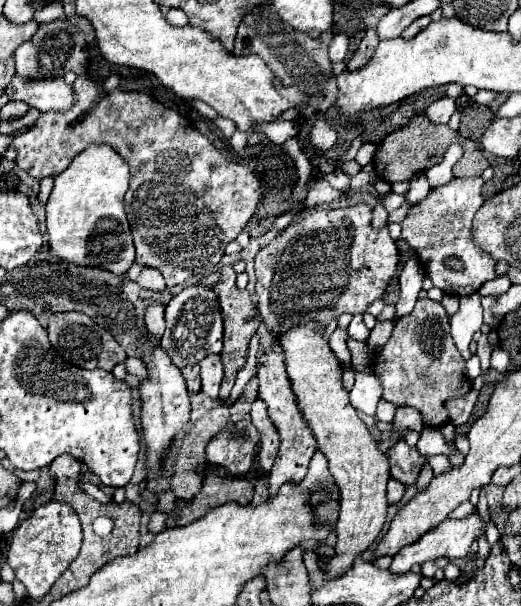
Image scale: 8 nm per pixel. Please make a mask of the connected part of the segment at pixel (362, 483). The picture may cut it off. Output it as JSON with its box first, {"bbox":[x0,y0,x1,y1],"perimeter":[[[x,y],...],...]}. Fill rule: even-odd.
{"bbox":[280,324,390,576],"perimeter":[[[306,324],[288,330],[280,342],[284,348],[284,362],[298,406],[316,436],[318,450],[326,454],[330,474],[342,492],[340,520],[336,524],[336,558],[330,558],[328,564],[330,576],[340,576],[340,572],[350,568],[354,558],[358,558],[374,544],[384,528],[388,510],[386,482],[390,478],[390,472],[388,458],[378,450],[378,442],[368,432],[366,424],[358,418],[354,406],[348,400],[348,392],[342,388],[340,362],[332,354],[328,340],[322,338],[322,332],[324,330],[316,324]]]}

